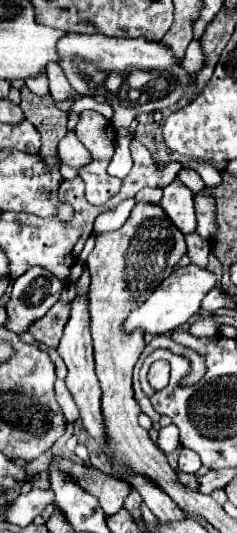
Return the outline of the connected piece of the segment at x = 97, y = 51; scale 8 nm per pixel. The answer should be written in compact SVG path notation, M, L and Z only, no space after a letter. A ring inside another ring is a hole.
M66 33L64 37L60 37L58 41L58 65L62 67L68 83L72 85L72 89L80 95L94 95L100 93L104 97L112 97L112 91L106 87L106 79L110 77L110 73L118 73L122 77L126 77L126 73L130 69L140 69L140 71L158 71L164 75L158 75L158 85L156 91L146 91L144 99L138 101L124 101L120 99L120 95L116 95L116 129L120 127L130 127L130 123L136 119L138 113L150 113L150 111L160 111L164 107L174 105L176 101L180 101L186 95L188 89L188 79L192 79L188 73L182 73L182 69L178 67L176 57L170 53L170 49L166 49L162 43L156 41L146 41L144 37L140 39L118 39L118 37L106 37L100 33L94 35L78 35L78 33ZM122 107L126 107L126 121L122 121Z

